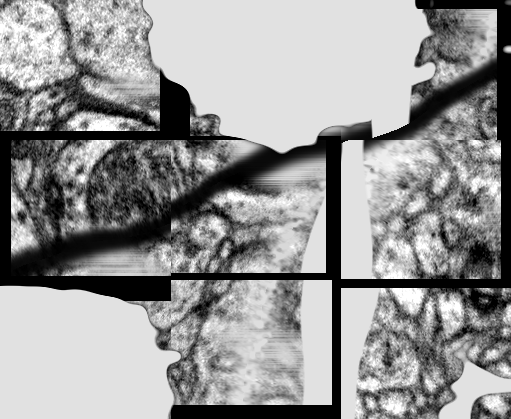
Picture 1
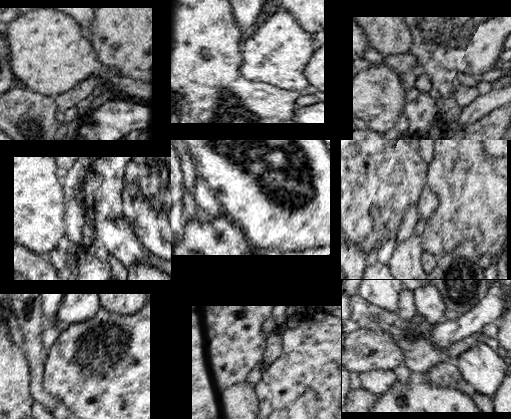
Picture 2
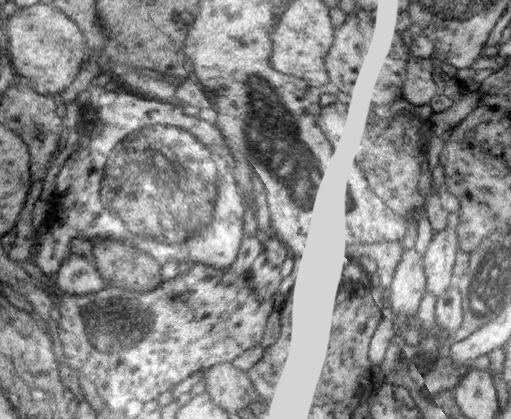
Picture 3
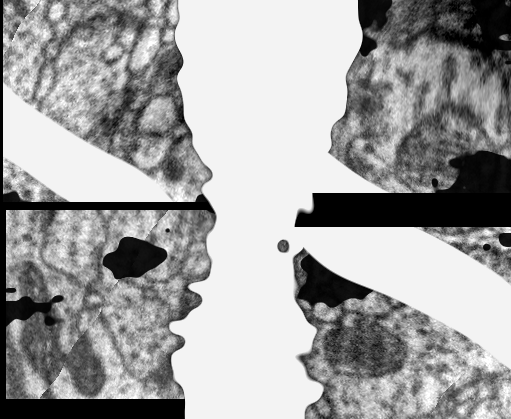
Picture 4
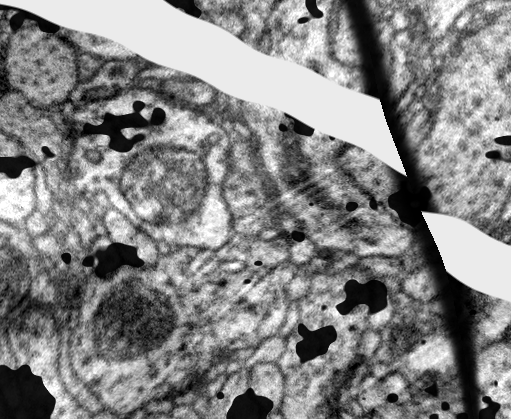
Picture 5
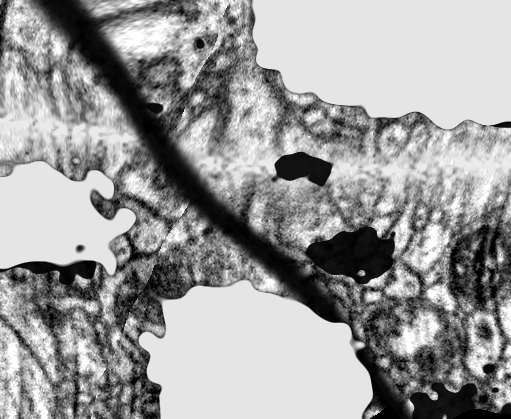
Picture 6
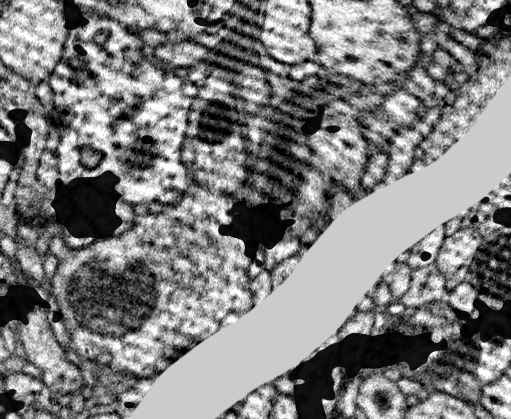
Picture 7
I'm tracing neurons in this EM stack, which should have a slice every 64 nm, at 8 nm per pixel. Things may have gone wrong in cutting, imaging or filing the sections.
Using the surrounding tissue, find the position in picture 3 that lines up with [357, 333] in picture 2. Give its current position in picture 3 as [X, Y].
[384, 386]

